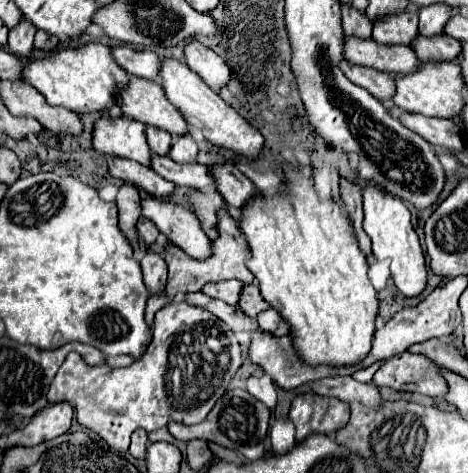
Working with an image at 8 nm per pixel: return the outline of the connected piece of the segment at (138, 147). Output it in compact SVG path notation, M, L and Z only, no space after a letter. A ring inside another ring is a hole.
M101 117L93 129L93 147L103 155L119 155L151 165L151 149L145 139L145 125L127 117Z

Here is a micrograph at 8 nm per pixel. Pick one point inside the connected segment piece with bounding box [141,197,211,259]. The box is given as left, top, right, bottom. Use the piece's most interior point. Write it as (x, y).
(177, 223)

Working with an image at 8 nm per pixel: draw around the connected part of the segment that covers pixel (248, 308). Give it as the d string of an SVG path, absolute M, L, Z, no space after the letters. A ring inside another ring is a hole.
M249 283L243 287L243 299L239 301L239 307L243 309L243 313L257 317L261 311L267 311L271 305L265 303L265 299L259 293L259 285L257 283Z

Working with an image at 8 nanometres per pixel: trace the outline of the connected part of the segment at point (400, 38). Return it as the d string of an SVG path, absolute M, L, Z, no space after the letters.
M405 9L373 23L373 39L383 45L409 45L417 35L417 11Z

